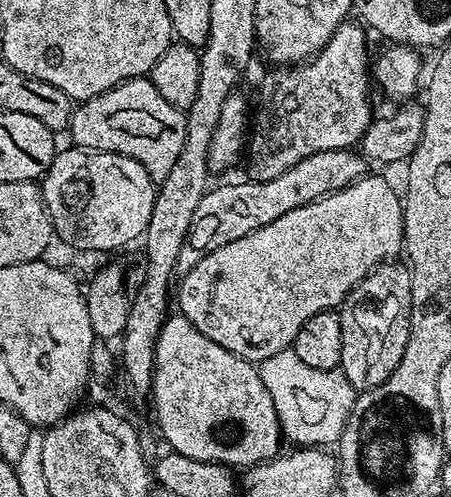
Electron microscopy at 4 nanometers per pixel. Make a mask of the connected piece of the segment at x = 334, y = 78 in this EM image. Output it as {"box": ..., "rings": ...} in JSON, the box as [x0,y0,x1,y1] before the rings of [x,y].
{"box":[246,19,373,181],"rings":[[[348,19],[341,22],[335,34],[325,43],[325,47],[314,57],[290,67],[275,67],[267,71],[264,75],[264,83],[257,89],[259,95],[259,114],[254,114],[253,128],[249,133],[249,151],[251,147],[251,166],[248,167],[246,176],[253,181],[268,181],[277,179],[277,175],[282,175],[293,167],[293,163],[301,163],[309,155],[317,155],[317,151],[333,151],[334,149],[349,149],[358,146],[360,139],[365,135],[365,131],[371,126],[373,112],[371,113],[371,89],[373,93],[373,77],[369,72],[369,57],[367,61],[367,36],[368,30],[364,28],[358,20]]]}

